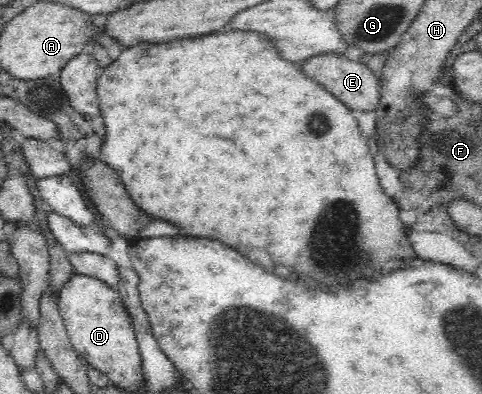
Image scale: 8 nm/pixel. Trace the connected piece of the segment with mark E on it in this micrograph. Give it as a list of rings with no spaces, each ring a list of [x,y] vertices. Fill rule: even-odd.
[[[327,52],[311,56],[299,64],[303,74],[313,78],[315,82],[325,87],[325,91],[339,99],[351,110],[373,110],[378,107],[381,96],[380,76],[376,76],[368,67],[366,61],[351,61],[345,55]]]

